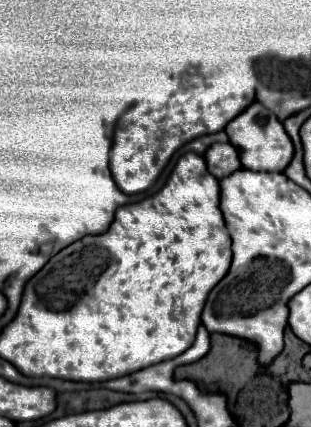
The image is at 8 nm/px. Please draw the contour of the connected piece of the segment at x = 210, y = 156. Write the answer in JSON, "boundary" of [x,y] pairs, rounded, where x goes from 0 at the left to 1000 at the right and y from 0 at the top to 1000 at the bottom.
{"boundary":[[[688,335],[662,354],[656,372],[669,382],[669,400],[701,419],[733,415],[740,405],[752,405],[752,400],[765,400],[778,391],[765,349],[746,335]]]}

